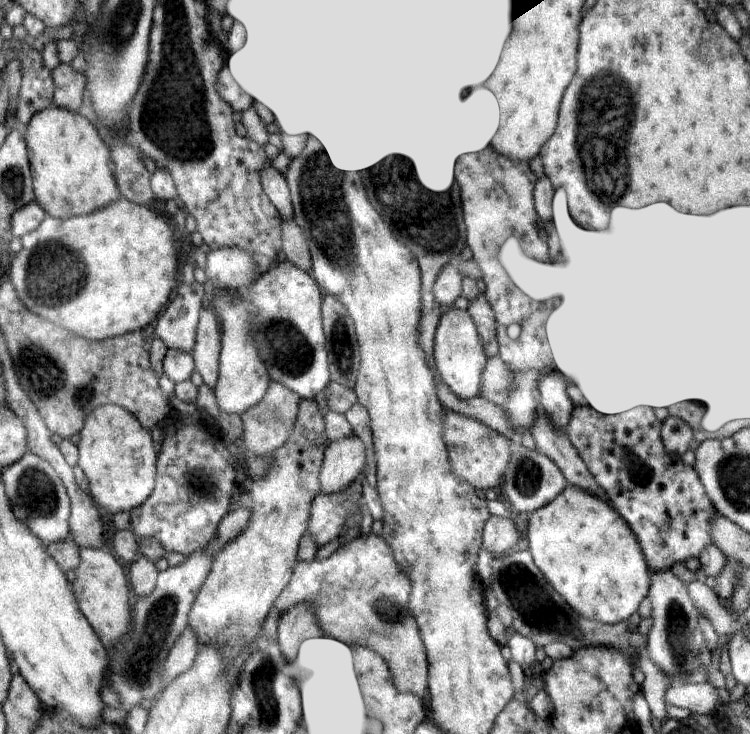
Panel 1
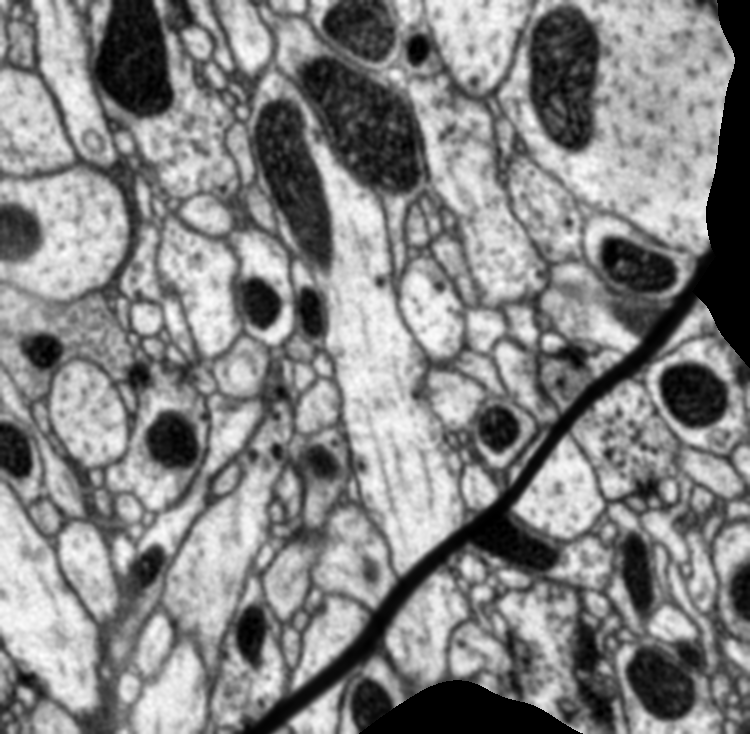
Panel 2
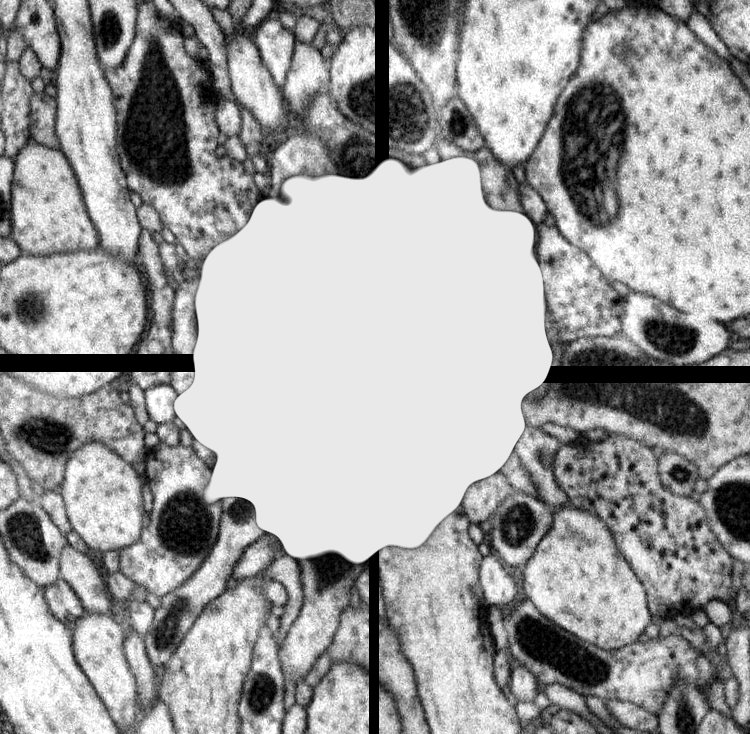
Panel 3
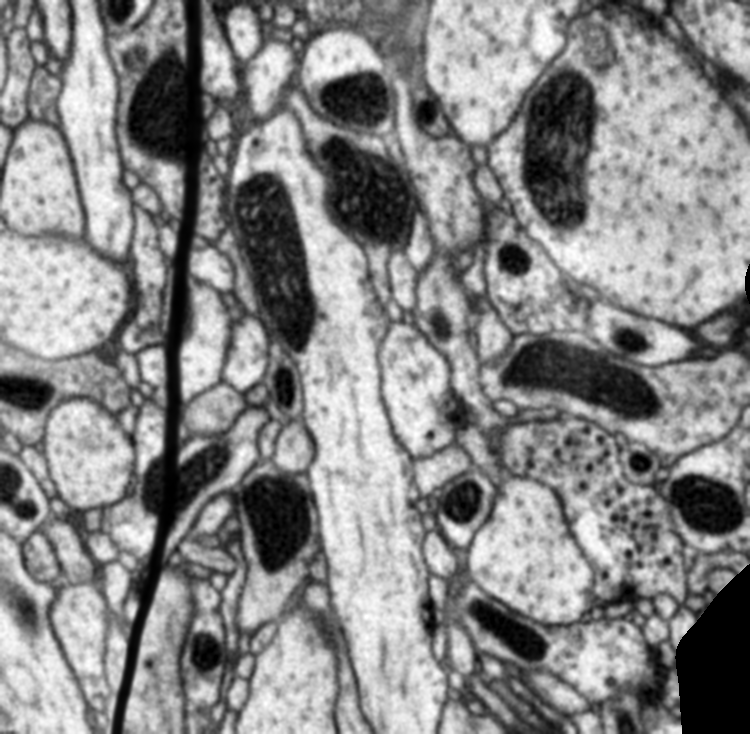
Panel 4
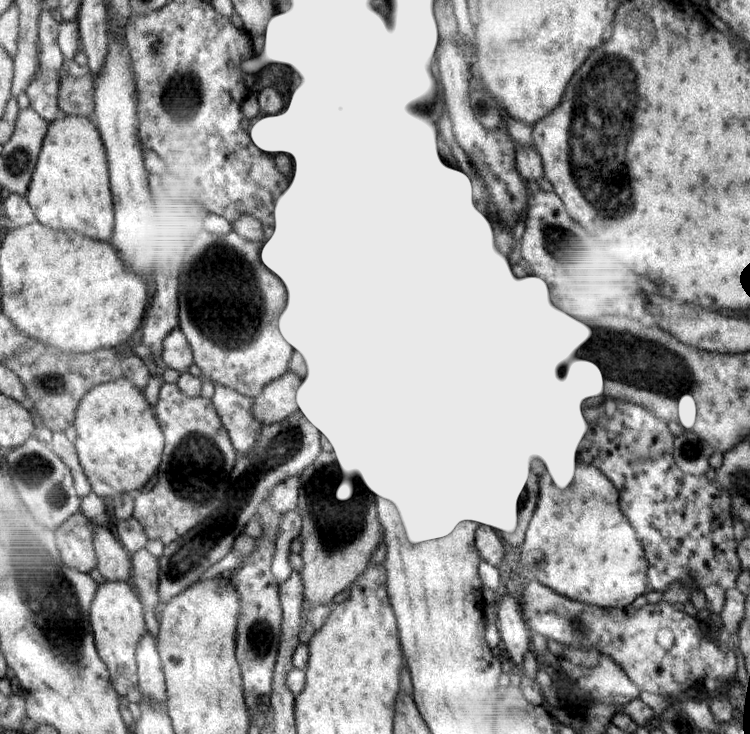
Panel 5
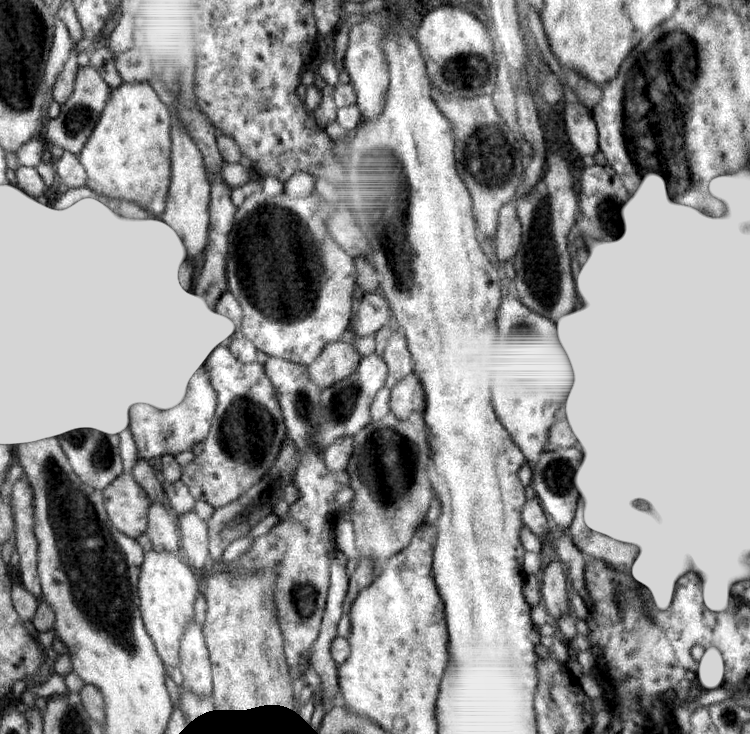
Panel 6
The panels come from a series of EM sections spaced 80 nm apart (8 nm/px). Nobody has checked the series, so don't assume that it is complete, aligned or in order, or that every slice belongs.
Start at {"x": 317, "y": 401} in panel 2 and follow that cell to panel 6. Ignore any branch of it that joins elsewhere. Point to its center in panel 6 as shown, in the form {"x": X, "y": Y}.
{"x": 408, "y": 398}

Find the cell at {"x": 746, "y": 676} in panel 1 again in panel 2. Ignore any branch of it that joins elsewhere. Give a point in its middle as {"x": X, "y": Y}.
{"x": 703, "y": 585}

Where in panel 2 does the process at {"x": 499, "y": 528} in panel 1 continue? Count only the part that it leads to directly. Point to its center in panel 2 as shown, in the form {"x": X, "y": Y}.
{"x": 480, "y": 493}

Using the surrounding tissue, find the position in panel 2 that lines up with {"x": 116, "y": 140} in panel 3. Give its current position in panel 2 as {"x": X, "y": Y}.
{"x": 93, "y": 66}

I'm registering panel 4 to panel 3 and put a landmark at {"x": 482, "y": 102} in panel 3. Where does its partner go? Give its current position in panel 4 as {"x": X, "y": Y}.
{"x": 450, "y": 91}

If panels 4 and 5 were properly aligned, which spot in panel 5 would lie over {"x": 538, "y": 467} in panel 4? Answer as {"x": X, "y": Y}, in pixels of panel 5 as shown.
{"x": 588, "y": 455}

